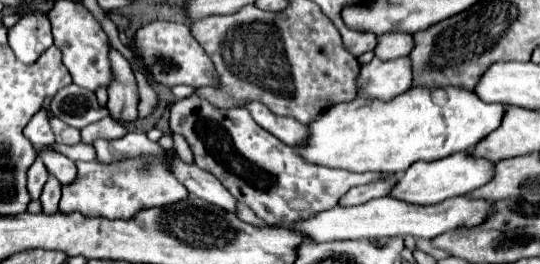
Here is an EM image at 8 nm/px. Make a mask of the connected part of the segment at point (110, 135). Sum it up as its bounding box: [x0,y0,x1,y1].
[82,115,126,143]

